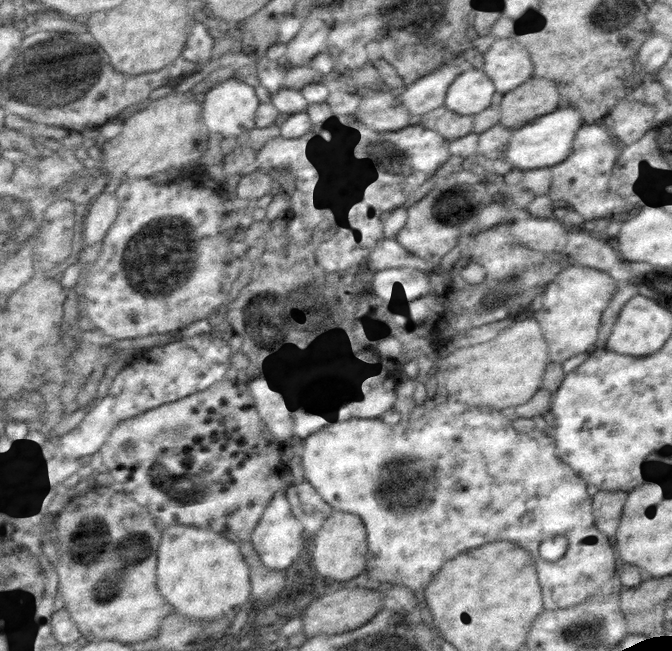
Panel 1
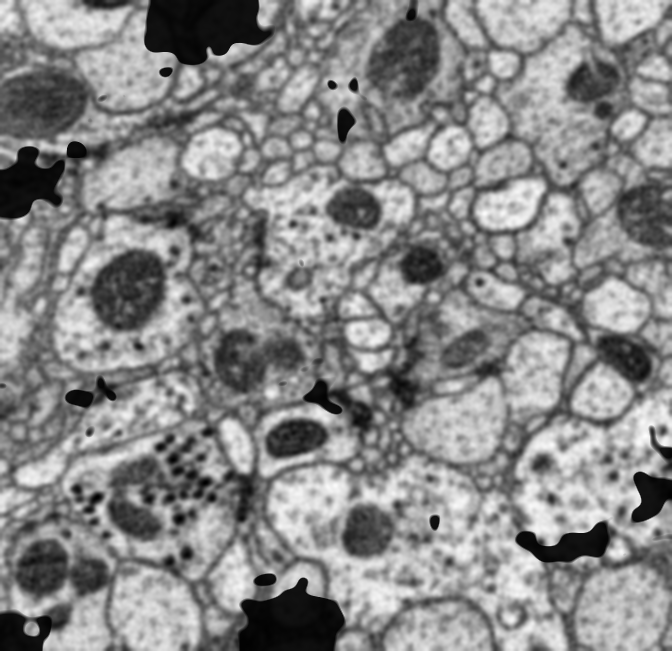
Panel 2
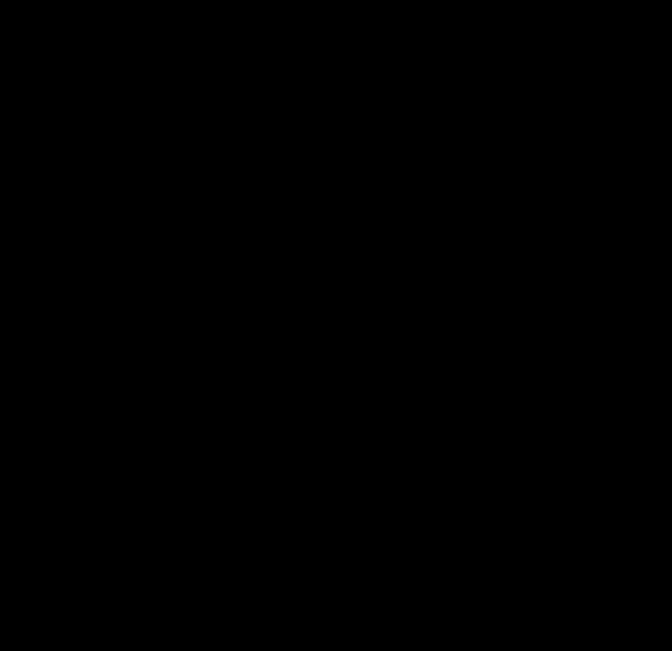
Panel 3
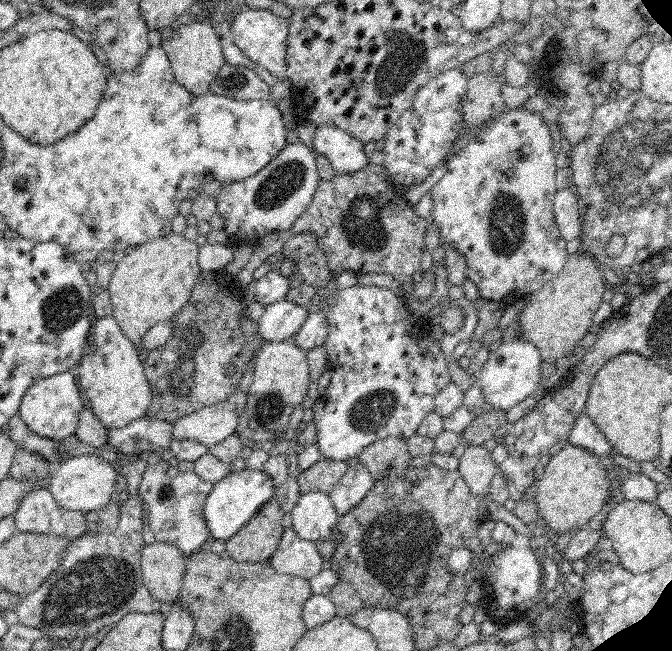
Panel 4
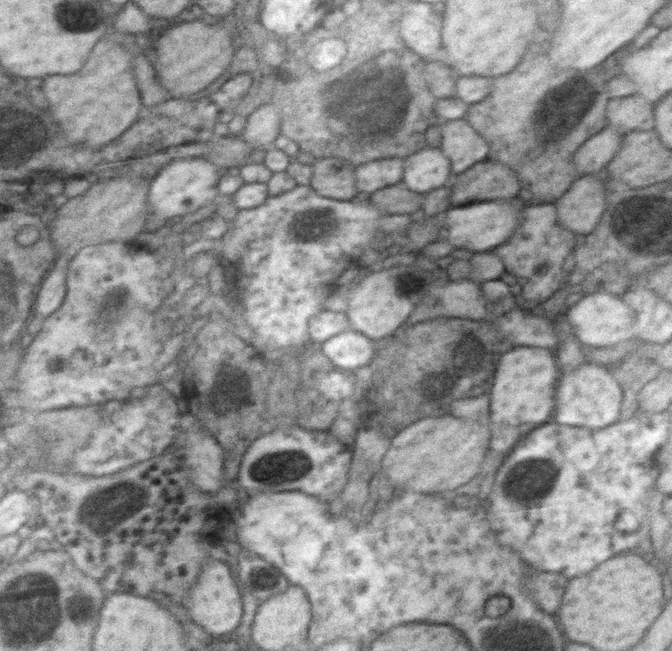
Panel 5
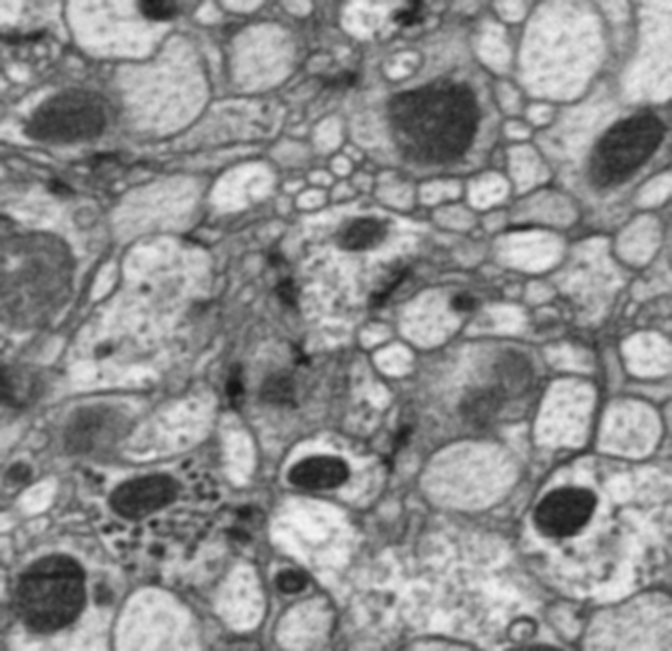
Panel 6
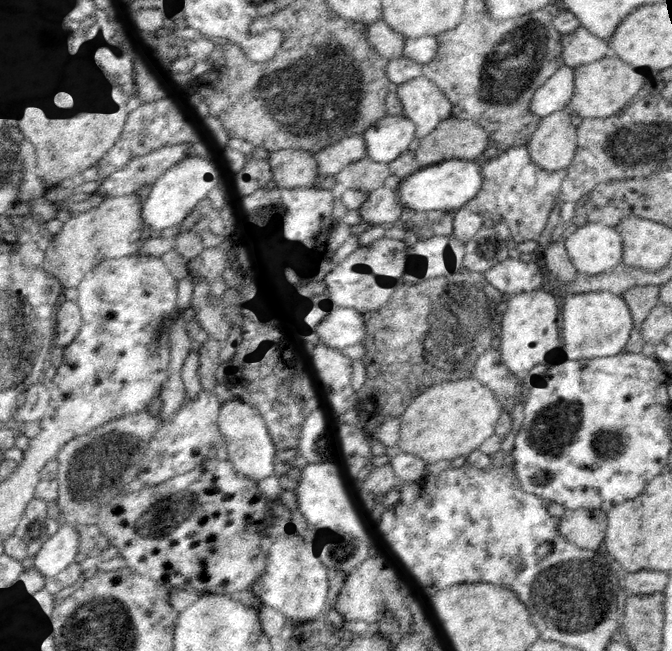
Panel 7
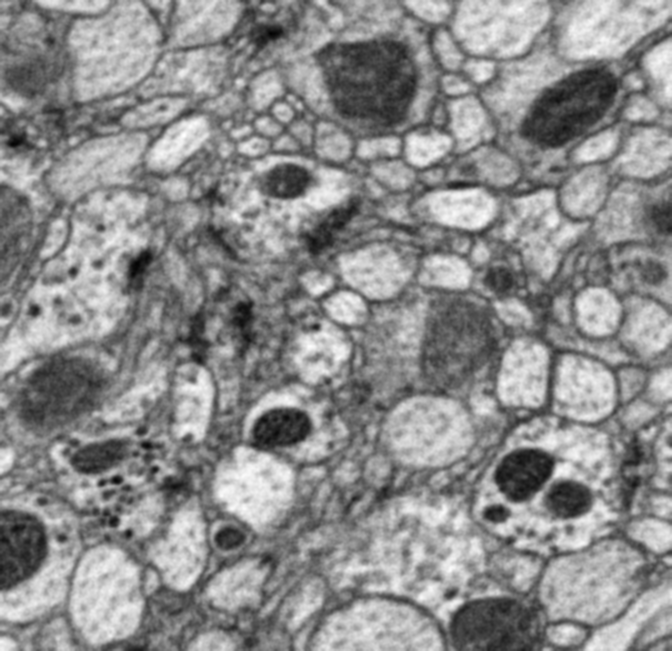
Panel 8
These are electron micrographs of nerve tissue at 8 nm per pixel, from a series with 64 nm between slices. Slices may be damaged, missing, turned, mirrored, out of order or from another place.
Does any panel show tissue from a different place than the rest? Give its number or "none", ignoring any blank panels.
none

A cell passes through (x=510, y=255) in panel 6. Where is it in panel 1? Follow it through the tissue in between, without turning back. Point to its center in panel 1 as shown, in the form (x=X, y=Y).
(x=547, y=143)

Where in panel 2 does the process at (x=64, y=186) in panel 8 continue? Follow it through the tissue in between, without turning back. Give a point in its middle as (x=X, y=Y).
(x=145, y=174)

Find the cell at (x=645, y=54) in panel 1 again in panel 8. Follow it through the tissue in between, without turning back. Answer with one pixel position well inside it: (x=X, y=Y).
(x=596, y=149)

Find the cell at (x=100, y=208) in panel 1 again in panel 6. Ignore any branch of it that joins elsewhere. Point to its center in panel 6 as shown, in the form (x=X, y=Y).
(x=109, y=274)

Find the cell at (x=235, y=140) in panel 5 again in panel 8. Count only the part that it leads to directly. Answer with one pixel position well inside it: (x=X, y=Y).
(x=225, y=106)

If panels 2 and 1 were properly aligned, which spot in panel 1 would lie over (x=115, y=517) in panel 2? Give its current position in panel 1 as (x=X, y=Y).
(x=155, y=485)

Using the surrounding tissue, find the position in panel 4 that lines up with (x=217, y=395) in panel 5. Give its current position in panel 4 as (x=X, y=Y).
(x=372, y=212)

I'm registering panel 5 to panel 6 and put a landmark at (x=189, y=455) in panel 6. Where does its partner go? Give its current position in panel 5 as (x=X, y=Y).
(x=150, y=462)

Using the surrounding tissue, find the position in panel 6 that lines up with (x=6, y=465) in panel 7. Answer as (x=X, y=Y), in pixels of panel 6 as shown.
(x=5, y=403)

